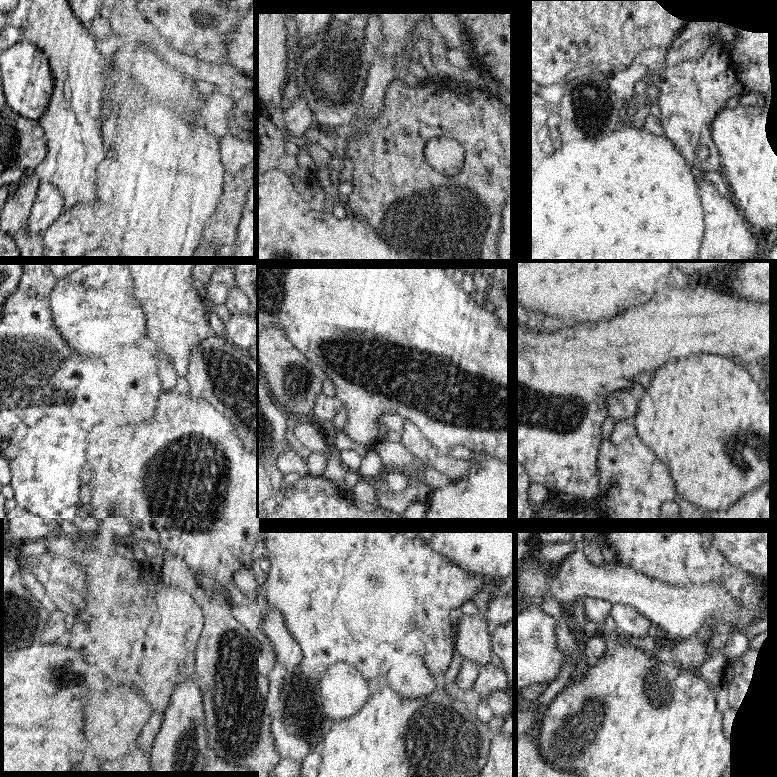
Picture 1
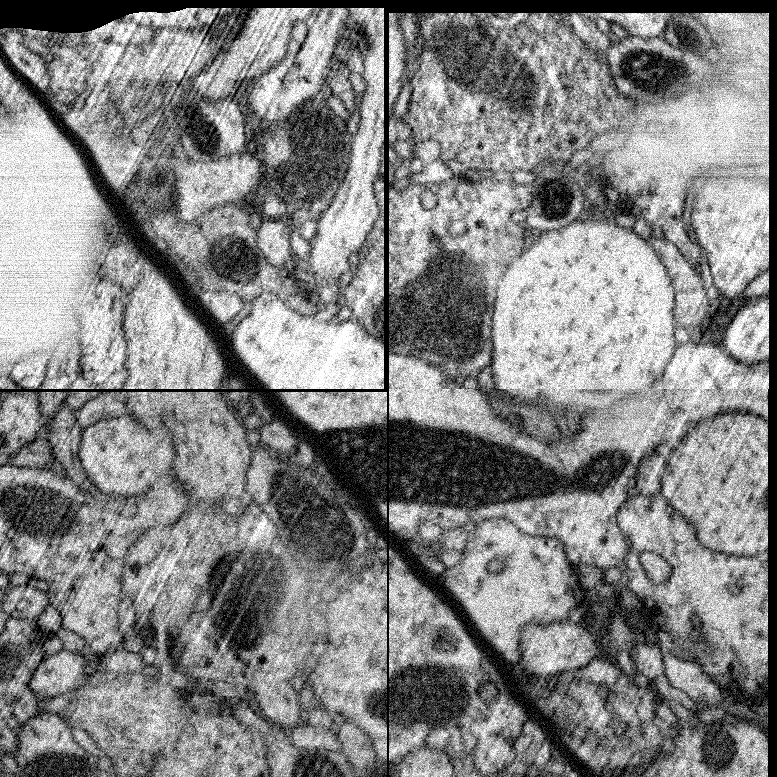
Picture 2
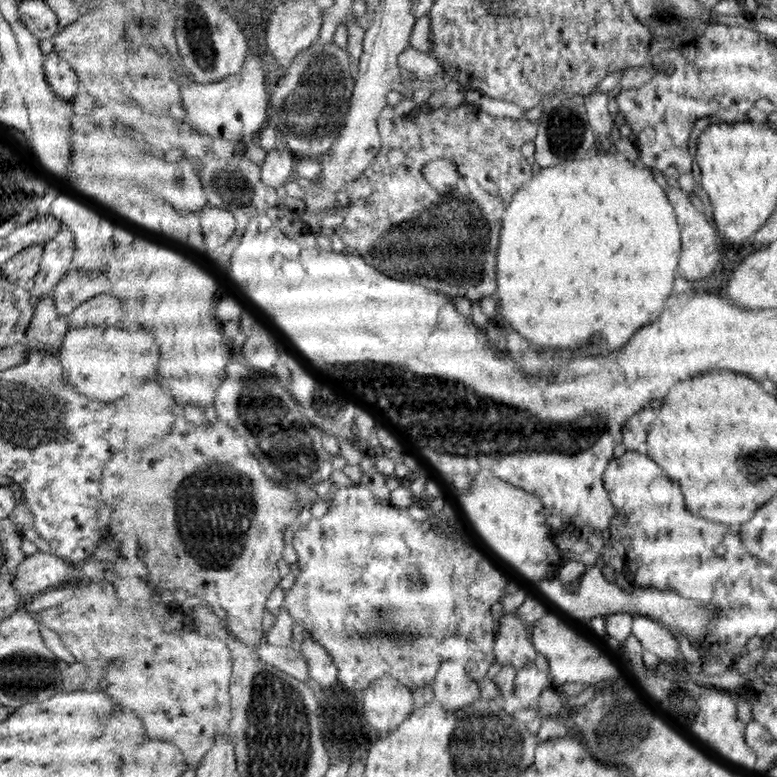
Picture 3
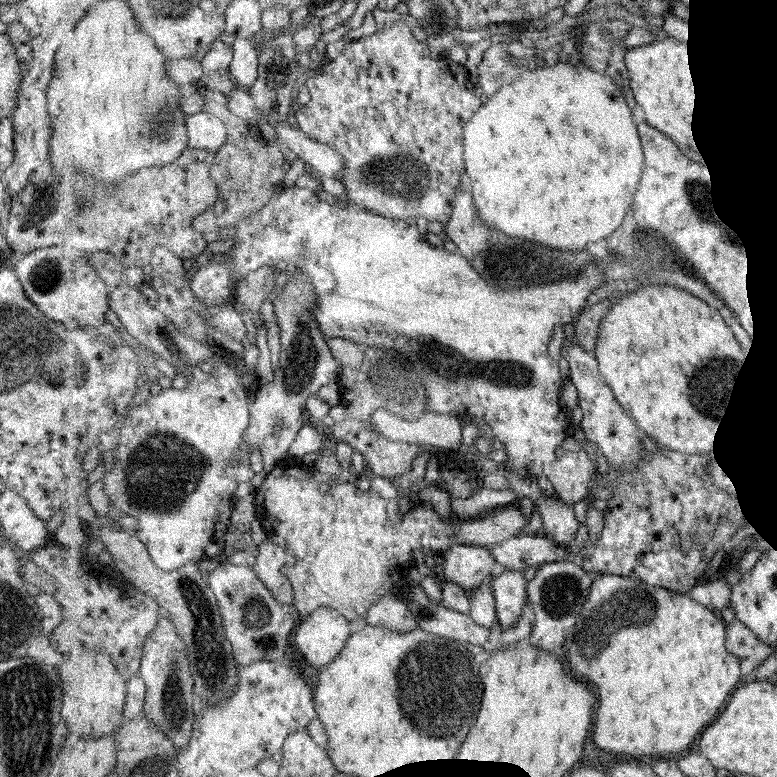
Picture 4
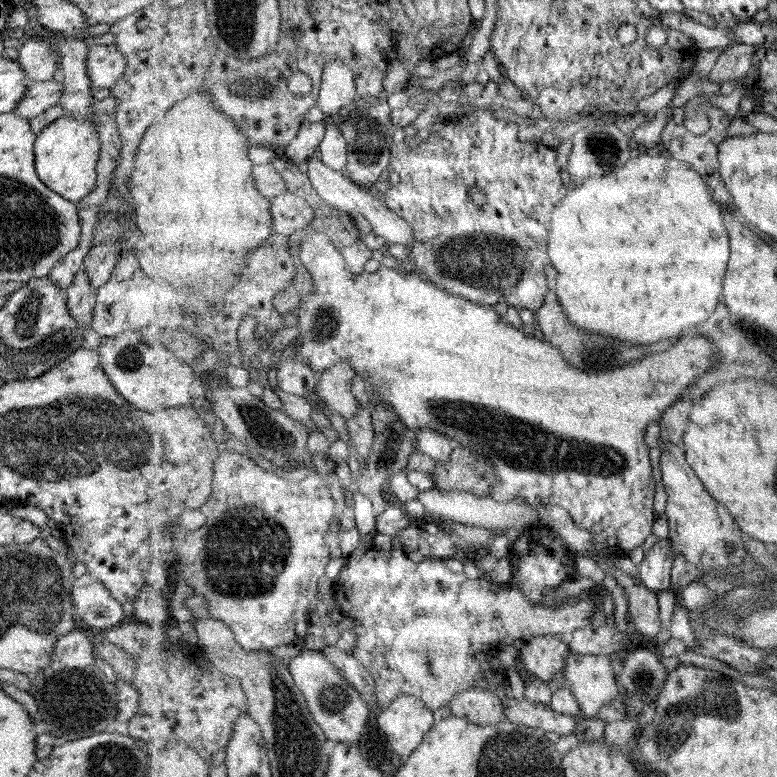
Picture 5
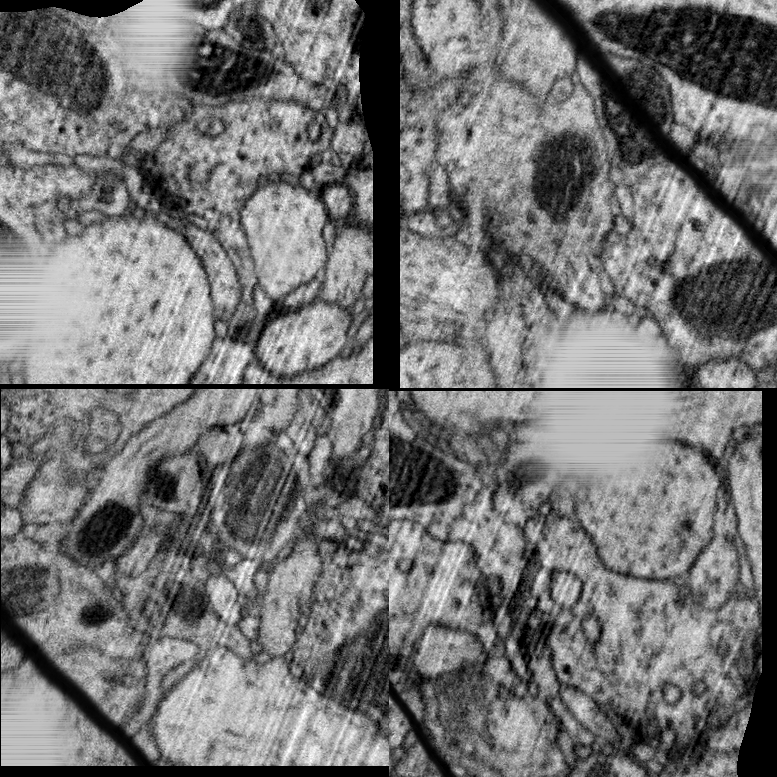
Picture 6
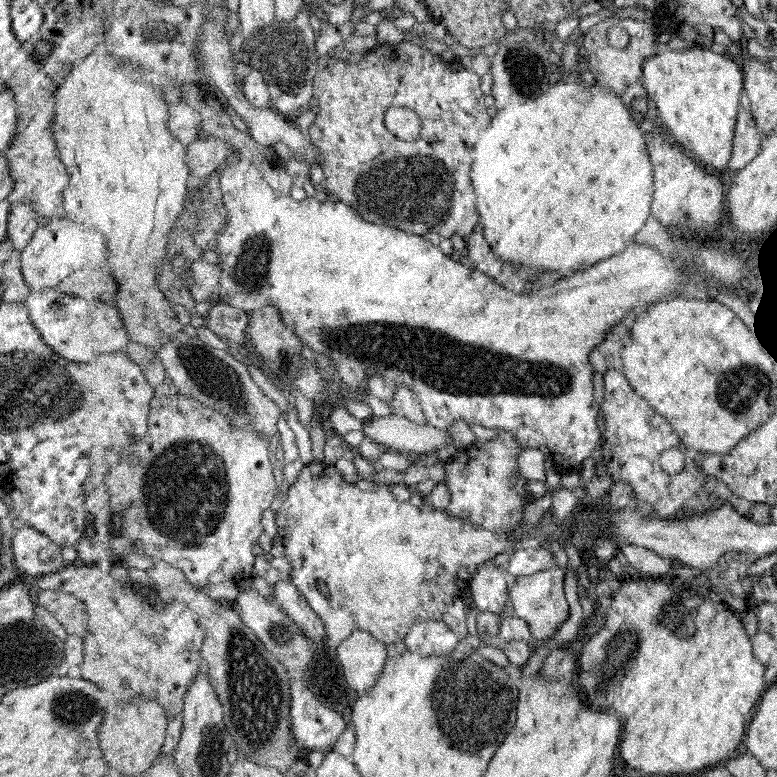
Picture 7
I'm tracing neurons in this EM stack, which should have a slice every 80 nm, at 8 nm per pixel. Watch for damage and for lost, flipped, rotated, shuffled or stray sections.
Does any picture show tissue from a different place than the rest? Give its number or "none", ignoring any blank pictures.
none

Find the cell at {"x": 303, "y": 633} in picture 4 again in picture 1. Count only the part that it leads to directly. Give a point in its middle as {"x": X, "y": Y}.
{"x": 344, "y": 691}

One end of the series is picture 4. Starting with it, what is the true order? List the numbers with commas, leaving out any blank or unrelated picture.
4, 5, 7, 1, 3, 2, 6

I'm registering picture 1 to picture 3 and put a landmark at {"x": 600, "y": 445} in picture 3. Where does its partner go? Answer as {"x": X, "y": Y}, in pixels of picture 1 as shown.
{"x": 590, "y": 422}

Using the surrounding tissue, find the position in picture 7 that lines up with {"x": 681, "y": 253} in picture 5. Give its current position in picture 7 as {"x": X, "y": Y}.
{"x": 608, "y": 168}

